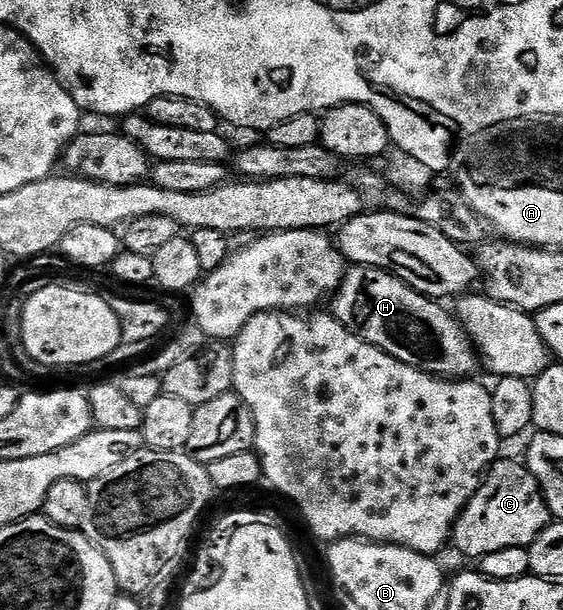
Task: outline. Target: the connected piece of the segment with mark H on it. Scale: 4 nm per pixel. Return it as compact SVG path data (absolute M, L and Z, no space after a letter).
M353 266L346 271L341 284L331 297L331 314L351 334L360 340L365 340L371 346L391 354L399 362L411 366L420 372L432 376L440 376L442 380L467 380L476 377L477 364L479 368L479 353L473 347L469 336L461 329L461 321L452 311L444 308L444 303L424 296L422 292L415 291L407 286L398 276L393 276L382 268L363 268Z

